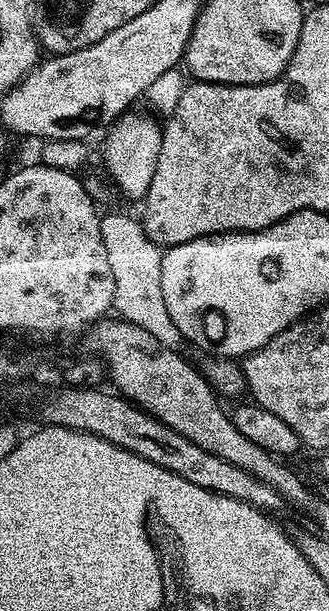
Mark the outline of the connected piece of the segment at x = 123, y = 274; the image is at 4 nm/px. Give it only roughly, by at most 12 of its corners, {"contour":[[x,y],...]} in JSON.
{"contour":[[104,215],[115,314],[171,351],[161,248],[139,218]]}

